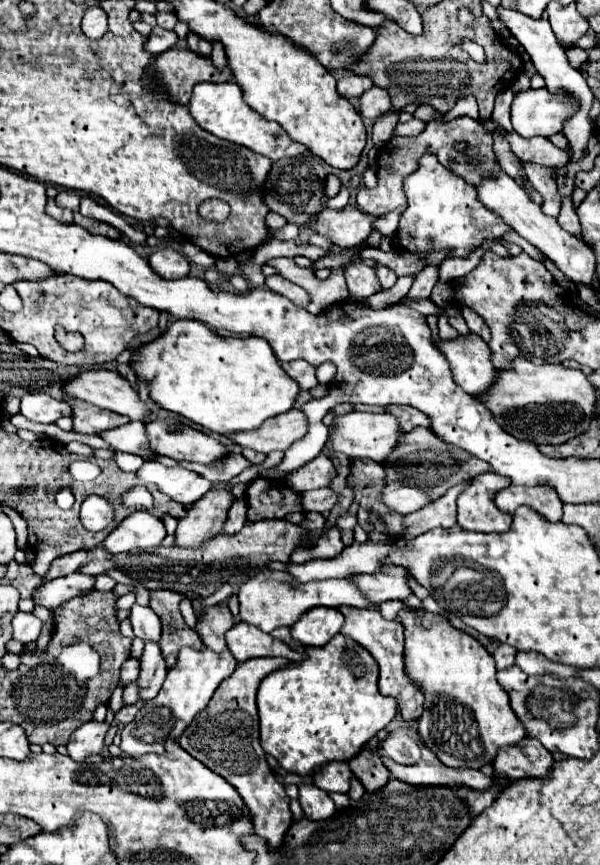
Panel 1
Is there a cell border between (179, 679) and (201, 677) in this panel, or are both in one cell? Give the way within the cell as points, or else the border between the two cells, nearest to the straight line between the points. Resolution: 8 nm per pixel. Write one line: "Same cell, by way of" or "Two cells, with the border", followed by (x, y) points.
Same cell, by way of (191, 673)

